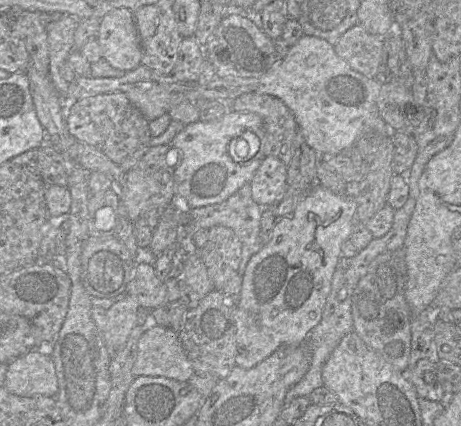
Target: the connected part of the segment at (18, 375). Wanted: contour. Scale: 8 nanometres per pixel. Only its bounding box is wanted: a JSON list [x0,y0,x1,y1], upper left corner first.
[3,349,58,398]

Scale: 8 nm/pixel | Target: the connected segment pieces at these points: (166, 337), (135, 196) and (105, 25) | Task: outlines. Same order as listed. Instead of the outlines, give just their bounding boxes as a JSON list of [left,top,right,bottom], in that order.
[[132,325,194,382],[122,144,176,222],[95,8,142,71]]

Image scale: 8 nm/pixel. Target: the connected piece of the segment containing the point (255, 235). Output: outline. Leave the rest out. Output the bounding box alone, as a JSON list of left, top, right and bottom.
[179,183,263,275]

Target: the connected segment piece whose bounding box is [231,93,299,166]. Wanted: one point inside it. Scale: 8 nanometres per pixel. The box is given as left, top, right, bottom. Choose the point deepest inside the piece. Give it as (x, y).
(280, 126)

